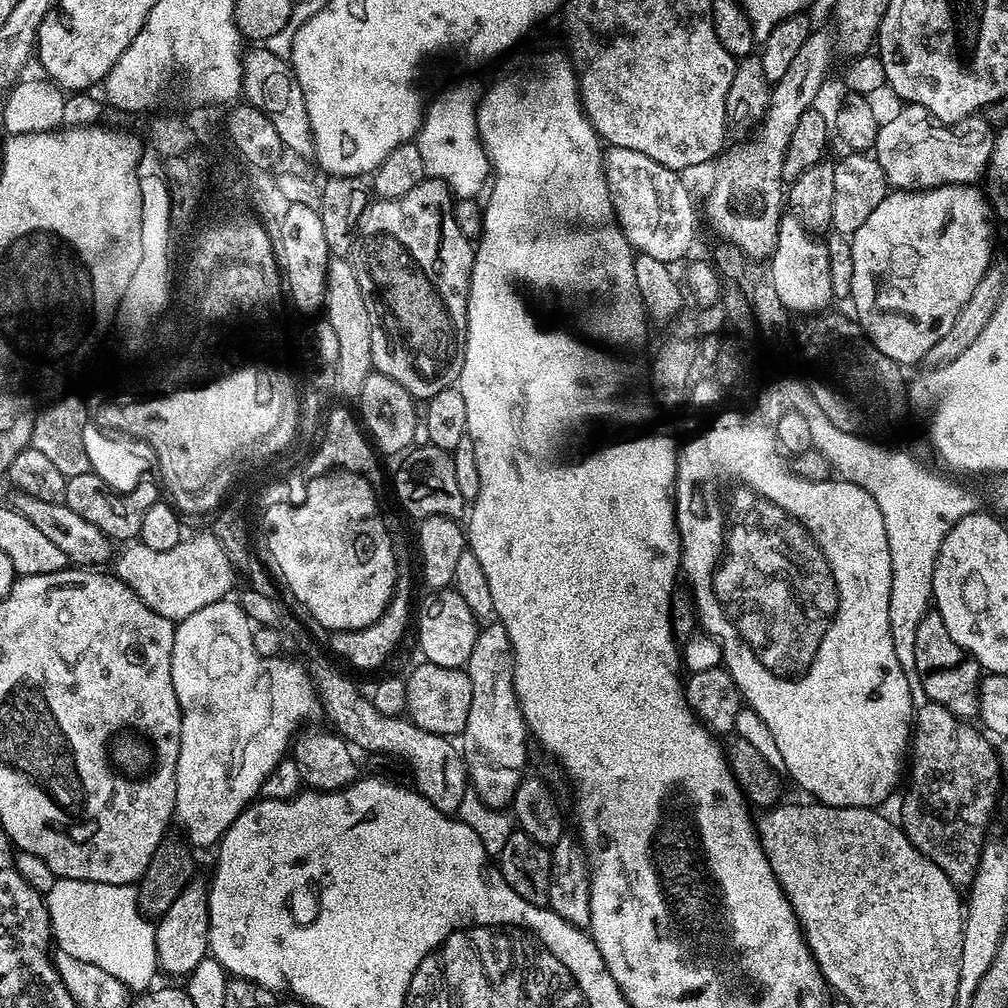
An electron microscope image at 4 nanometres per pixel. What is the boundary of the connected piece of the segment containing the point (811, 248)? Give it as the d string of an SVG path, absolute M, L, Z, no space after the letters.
M781 215L778 238L772 247L767 270L774 282L774 290L778 290L778 298L782 298L789 313L820 314L831 305L828 303L833 303L834 297L830 290L830 258L826 258L824 240L809 232L808 227L794 215Z

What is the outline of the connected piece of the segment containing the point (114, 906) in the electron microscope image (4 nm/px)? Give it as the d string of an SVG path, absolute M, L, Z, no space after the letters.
M58 878L46 893L46 903L54 944L59 951L90 962L90 966L98 966L106 974L114 974L133 993L140 994L153 987L152 979L158 976L156 930L136 903L133 885Z

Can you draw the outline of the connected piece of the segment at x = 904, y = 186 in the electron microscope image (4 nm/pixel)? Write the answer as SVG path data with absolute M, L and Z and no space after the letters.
M905 103L901 112L896 112L888 121L881 123L877 130L874 147L876 160L882 166L889 185L896 190L923 190L939 188L942 184L971 185L976 179L983 177L988 171L988 161L981 158L979 150L973 142L959 140L951 127L937 122L926 109L917 104Z

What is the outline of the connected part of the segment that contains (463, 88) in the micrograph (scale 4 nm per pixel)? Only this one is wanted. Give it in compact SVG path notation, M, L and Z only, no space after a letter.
M456 84L453 88L444 88L433 100L431 97L427 101L420 131L414 137L418 151L422 153L425 173L441 180L453 197L462 200L479 197L479 192L485 191L490 180L490 161L480 144L476 129L477 107L477 93L472 93L466 85Z

